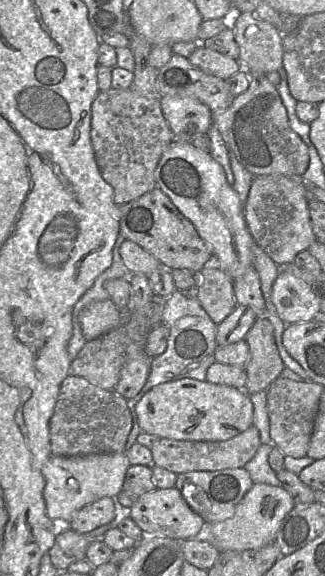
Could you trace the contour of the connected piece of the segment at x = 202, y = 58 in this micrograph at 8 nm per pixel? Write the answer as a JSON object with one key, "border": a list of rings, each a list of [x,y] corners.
{"border":[[[199,44],[187,58],[192,65],[223,80],[232,77],[243,68],[239,60],[202,44]]]}

